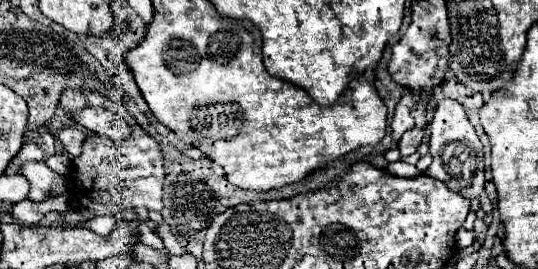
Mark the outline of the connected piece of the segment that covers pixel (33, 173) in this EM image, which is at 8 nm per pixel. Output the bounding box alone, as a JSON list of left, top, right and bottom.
[19,161,65,201]

